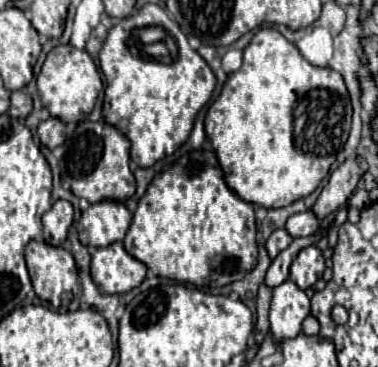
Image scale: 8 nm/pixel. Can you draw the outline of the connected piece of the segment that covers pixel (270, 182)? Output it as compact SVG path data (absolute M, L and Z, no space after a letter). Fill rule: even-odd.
M276 27L260 29L244 49L242 67L228 75L218 99L210 105L204 127L206 137L218 155L228 187L244 201L266 209L286 207L304 195L310 195L328 175L338 151L348 139L352 105L344 79L334 69L308 63L298 47L290 43Z

